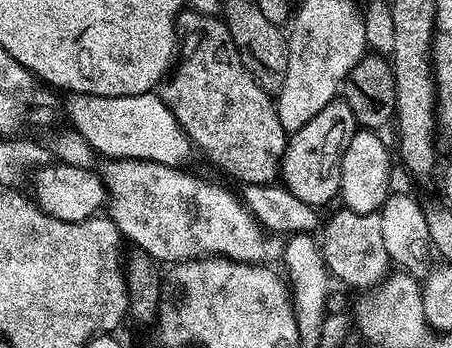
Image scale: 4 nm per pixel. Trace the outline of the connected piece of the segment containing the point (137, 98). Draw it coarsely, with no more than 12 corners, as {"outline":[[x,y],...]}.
{"outline":[[155,92],[71,94],[71,125],[109,160],[181,168],[194,146]]}

